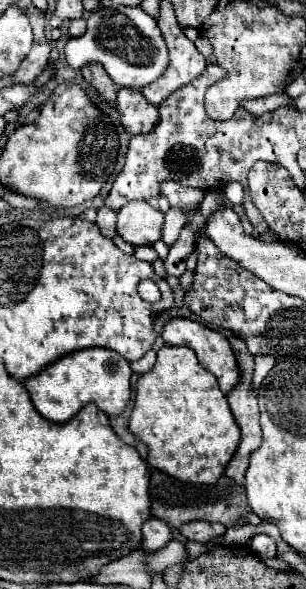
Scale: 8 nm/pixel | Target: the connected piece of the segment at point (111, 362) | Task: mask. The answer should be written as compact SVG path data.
M83 349L63 355L55 363L49 363L37 375L23 381L35 409L53 423L69 421L87 403L95 403L107 415L119 415L131 395L131 367L119 353L111 349Z

